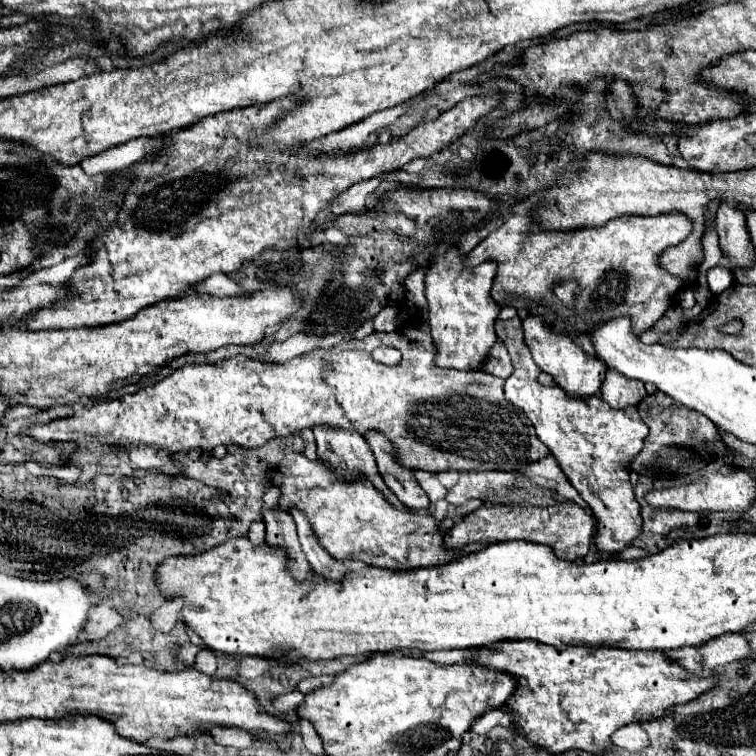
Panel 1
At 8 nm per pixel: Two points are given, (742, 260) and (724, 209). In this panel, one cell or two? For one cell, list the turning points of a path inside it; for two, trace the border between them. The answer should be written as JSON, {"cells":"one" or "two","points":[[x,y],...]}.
{"cells":"one","points":[[736,225]]}

